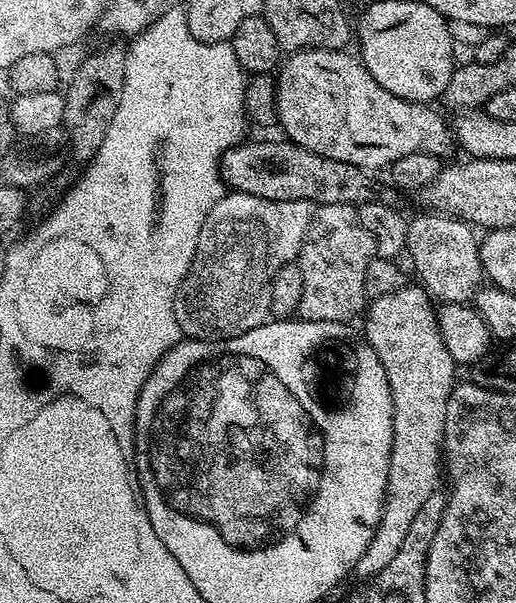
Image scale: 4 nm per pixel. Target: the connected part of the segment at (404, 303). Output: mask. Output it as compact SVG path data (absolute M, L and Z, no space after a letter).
M409 283L391 295L372 298L368 313L364 336L379 363L383 363L393 400L393 446L385 502L371 543L358 559L355 570L356 576L369 579L383 572L391 562L410 530L411 521L419 515L419 507L438 488L437 472L443 469L445 416L455 384L455 363L447 347L443 347L434 302L420 284Z

